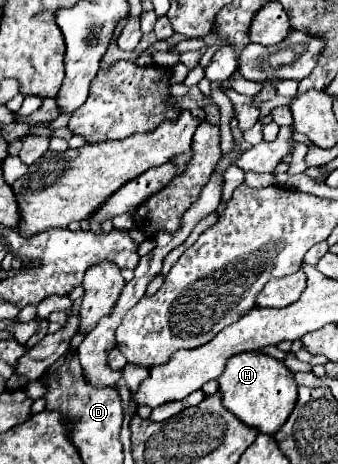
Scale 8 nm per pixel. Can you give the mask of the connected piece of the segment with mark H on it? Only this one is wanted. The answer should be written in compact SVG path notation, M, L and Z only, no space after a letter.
M258 351L238 353L230 357L224 367L224 373L218 377L218 385L222 403L228 411L232 411L246 425L270 435L274 435L278 427L282 427L282 423L288 419L298 397L294 373L282 361Z

